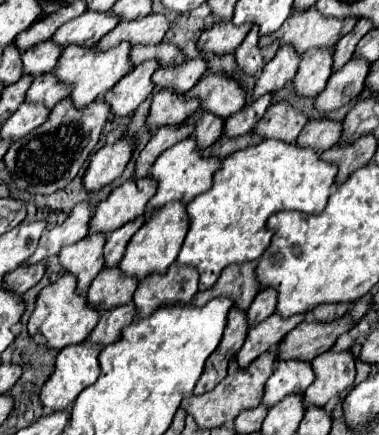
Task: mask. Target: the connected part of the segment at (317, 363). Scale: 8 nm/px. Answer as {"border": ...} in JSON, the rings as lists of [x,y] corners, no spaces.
{"border":[[[342,350],[342,352],[324,352],[320,356],[316,356],[312,360],[312,368],[316,372],[316,380],[314,384],[310,384],[310,388],[304,392],[304,402],[306,406],[324,406],[332,396],[336,396],[338,392],[350,388],[354,384],[354,362],[356,358],[352,356],[350,350]]]}

